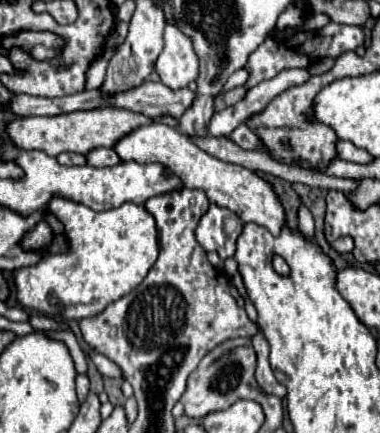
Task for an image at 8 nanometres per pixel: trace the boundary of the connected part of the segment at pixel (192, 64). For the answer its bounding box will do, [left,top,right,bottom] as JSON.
[155,24,199,90]

